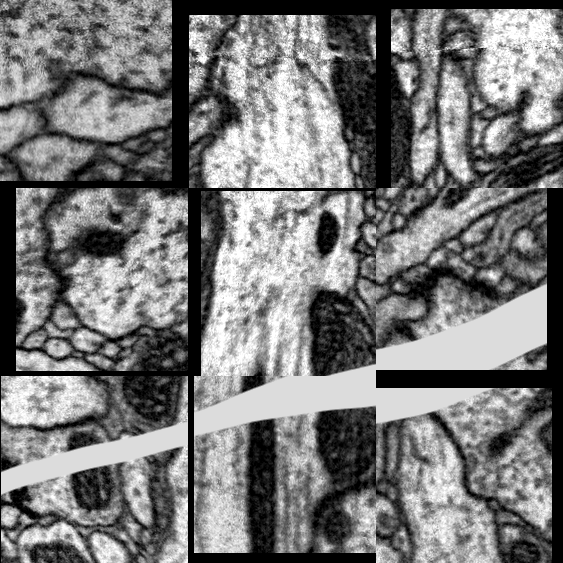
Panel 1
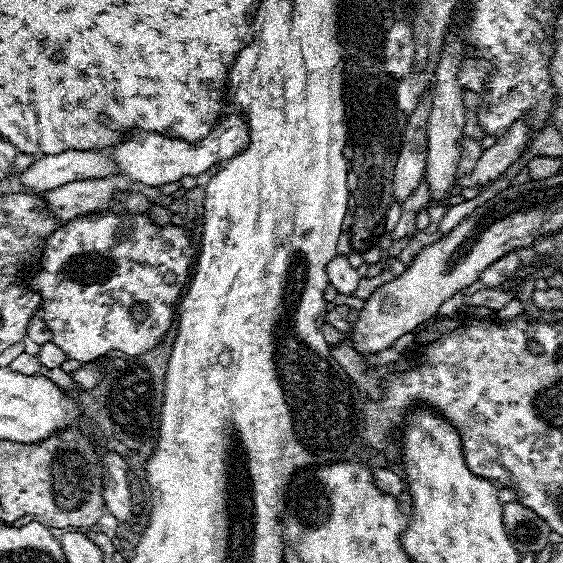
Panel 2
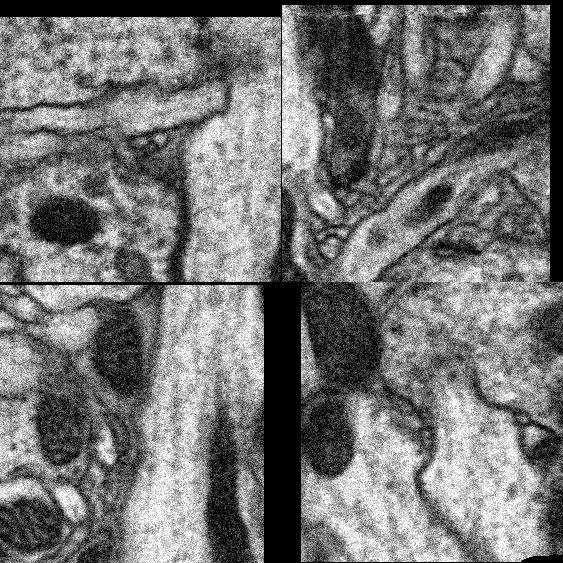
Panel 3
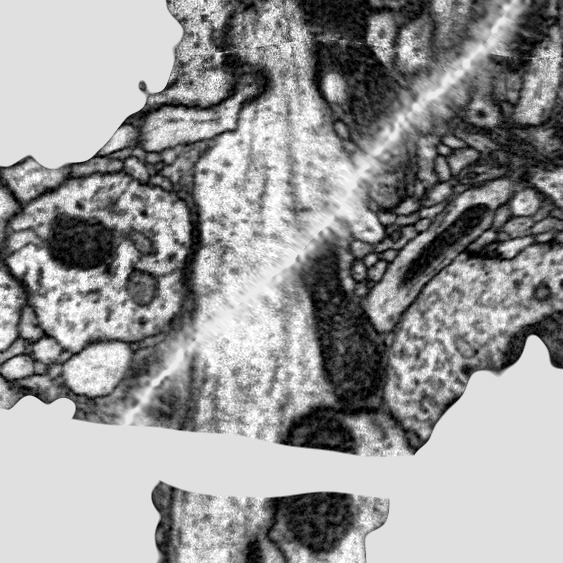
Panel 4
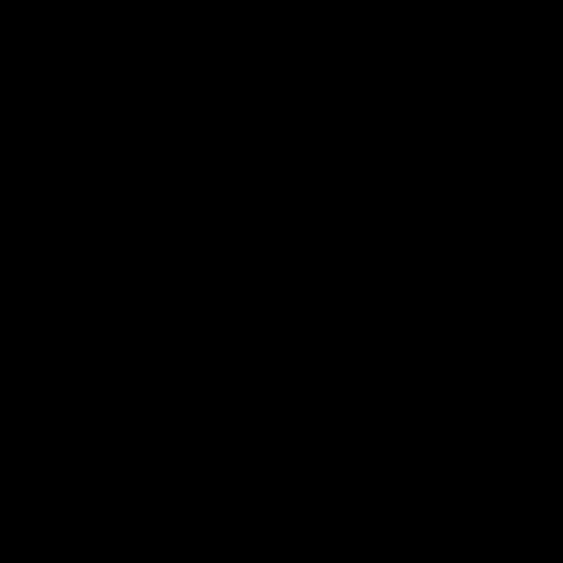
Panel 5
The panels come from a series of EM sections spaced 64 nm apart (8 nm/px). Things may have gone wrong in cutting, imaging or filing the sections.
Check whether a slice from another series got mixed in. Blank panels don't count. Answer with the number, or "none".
none

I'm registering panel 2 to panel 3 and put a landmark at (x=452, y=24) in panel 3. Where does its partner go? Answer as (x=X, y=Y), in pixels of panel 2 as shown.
(x=485, y=96)

